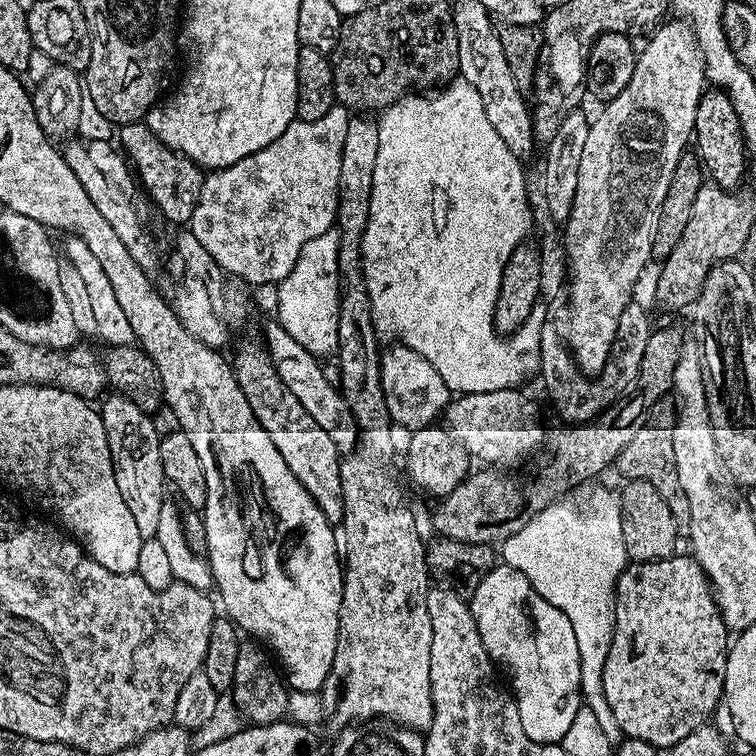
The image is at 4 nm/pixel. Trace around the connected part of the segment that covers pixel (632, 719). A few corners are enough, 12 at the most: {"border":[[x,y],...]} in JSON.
{"border":[[691,555],[616,583],[602,690],[673,748],[724,699],[730,633]]}

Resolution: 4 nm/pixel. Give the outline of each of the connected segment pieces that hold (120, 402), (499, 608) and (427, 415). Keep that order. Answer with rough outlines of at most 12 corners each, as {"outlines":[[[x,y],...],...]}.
{"outlines":[[[112,394],[98,411],[114,482],[141,536],[166,503],[161,429]],[[516,568],[470,593],[522,730],[560,744],[582,706],[570,618]],[[405,344],[380,358],[393,425],[427,428],[450,403],[442,374]]]}

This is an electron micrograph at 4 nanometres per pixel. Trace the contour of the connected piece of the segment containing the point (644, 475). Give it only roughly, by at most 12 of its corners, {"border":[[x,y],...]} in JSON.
{"border":[[671,399],[618,454],[625,481],[650,482],[670,506],[677,533],[690,526],[690,502],[674,466]]}

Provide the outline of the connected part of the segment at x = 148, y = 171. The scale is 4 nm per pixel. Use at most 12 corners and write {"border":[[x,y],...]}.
{"border":[[147,123],[119,125],[119,147],[170,223],[187,225],[205,169]]}

